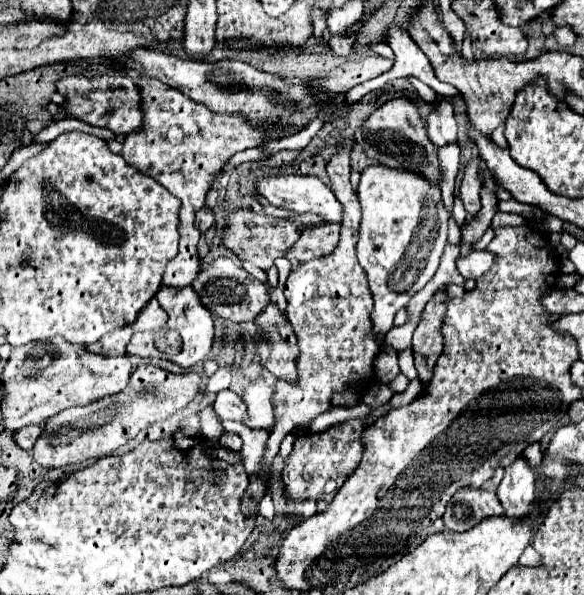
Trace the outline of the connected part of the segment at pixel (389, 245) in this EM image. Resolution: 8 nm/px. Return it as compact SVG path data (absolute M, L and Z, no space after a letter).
M383 165L367 167L361 173L357 197L363 213L357 257L369 277L369 289L375 299L375 333L385 335L393 327L395 313L435 275L447 241L449 213L439 203L439 187L429 185L421 177L413 177L413 173L385 169Z

